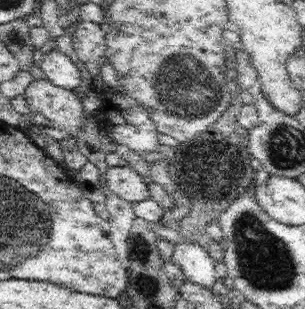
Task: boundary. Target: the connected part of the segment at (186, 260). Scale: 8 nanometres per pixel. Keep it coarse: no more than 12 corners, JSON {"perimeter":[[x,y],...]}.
{"perimeter":[[194,243],[175,245],[171,262],[186,281],[216,285],[211,251]]}

